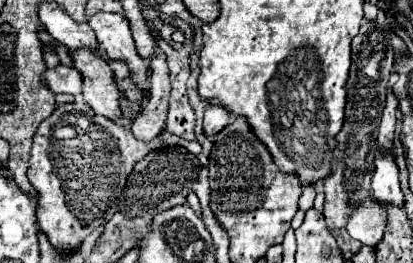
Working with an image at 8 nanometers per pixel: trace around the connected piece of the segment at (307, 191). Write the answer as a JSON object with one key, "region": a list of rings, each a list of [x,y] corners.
{"region":[[[306,183],[302,185],[302,195],[300,195],[300,209],[306,211],[312,207],[314,203],[314,197],[316,197],[316,183]]]}

